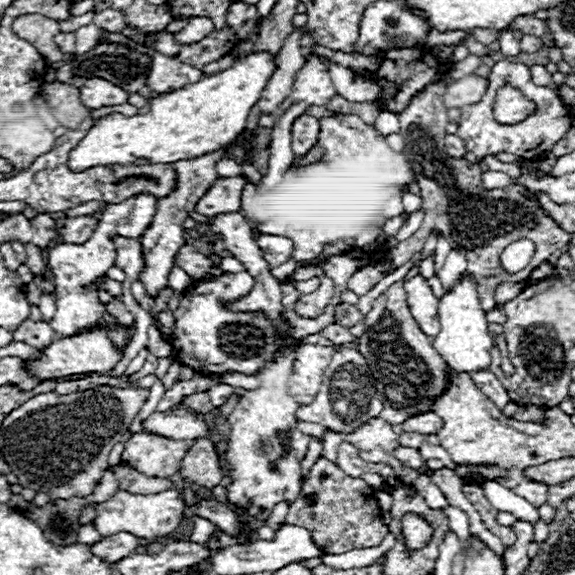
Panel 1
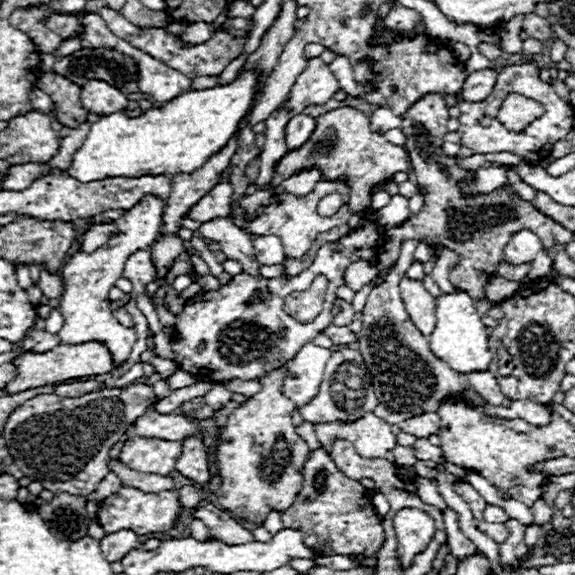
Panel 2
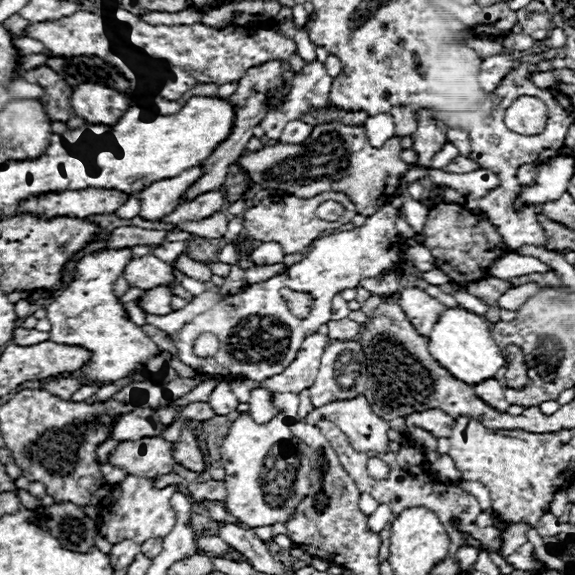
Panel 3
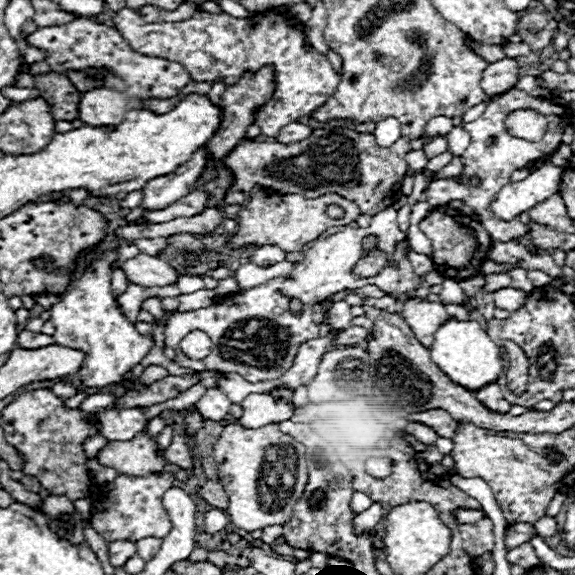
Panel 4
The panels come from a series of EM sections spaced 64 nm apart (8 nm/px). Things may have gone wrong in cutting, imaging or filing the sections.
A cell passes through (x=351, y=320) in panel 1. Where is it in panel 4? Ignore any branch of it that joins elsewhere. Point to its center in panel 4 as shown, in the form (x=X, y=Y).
(x=340, y=316)

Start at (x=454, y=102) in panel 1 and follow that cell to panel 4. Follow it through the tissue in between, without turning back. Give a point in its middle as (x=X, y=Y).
(x=503, y=74)

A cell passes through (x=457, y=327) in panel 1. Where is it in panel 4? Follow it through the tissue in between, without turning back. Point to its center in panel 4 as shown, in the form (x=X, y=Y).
(x=462, y=350)

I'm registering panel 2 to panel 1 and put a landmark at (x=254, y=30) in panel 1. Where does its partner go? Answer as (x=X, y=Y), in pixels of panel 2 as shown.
(x=251, y=39)

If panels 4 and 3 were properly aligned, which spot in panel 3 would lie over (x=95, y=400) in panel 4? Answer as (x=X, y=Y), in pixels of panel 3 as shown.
(x=94, y=399)

